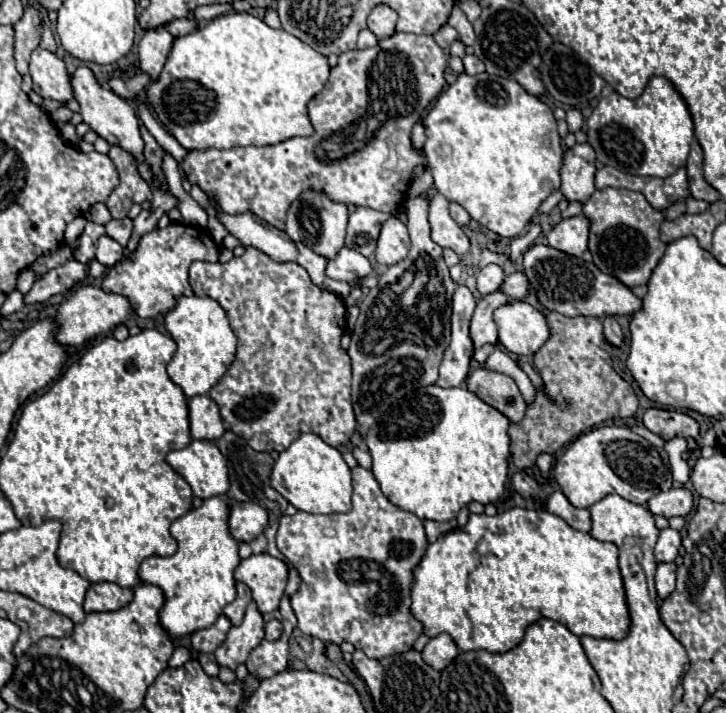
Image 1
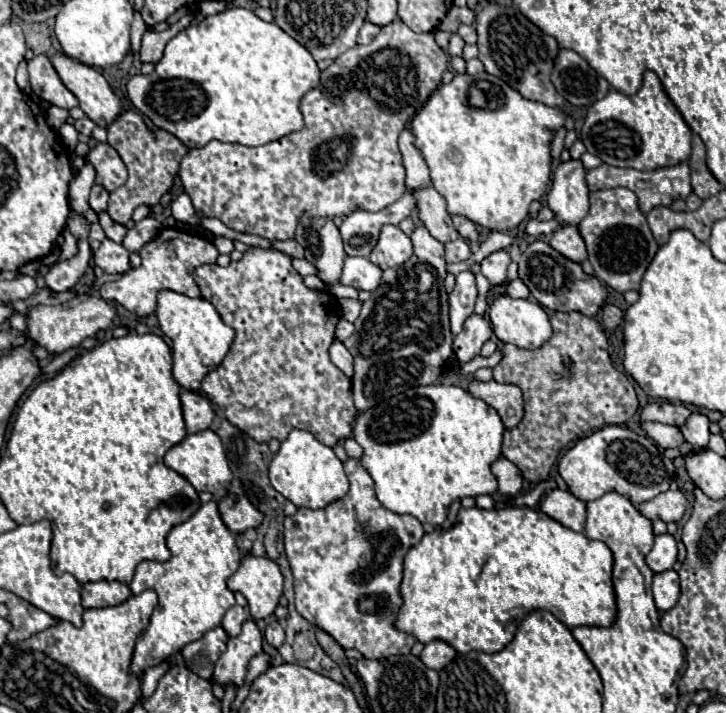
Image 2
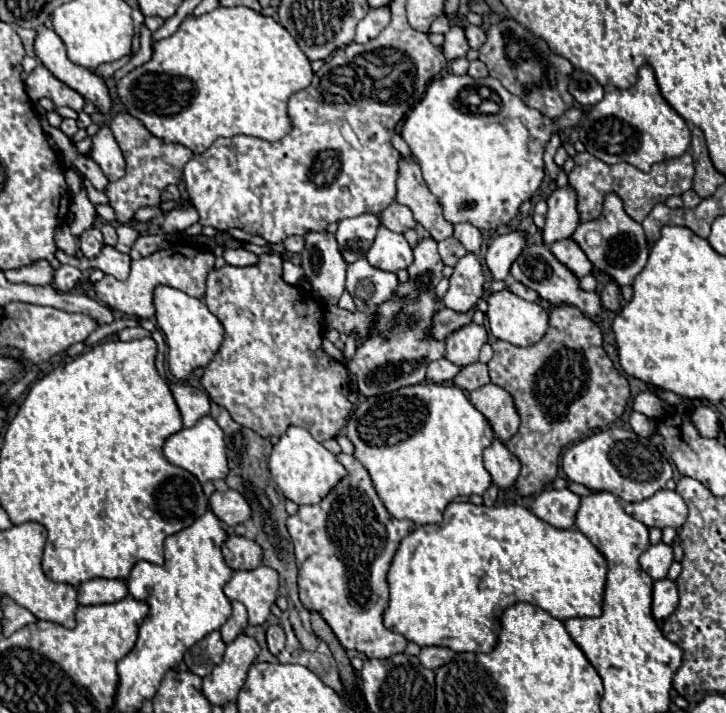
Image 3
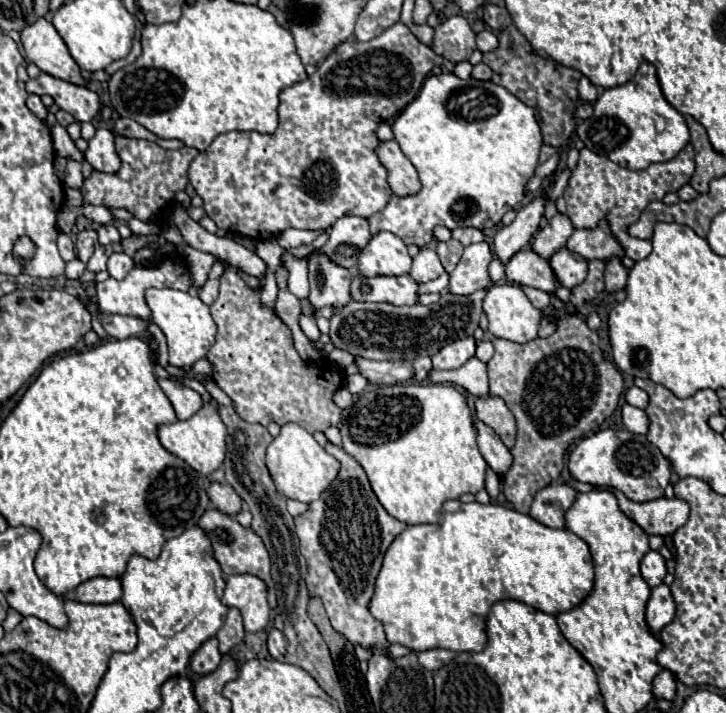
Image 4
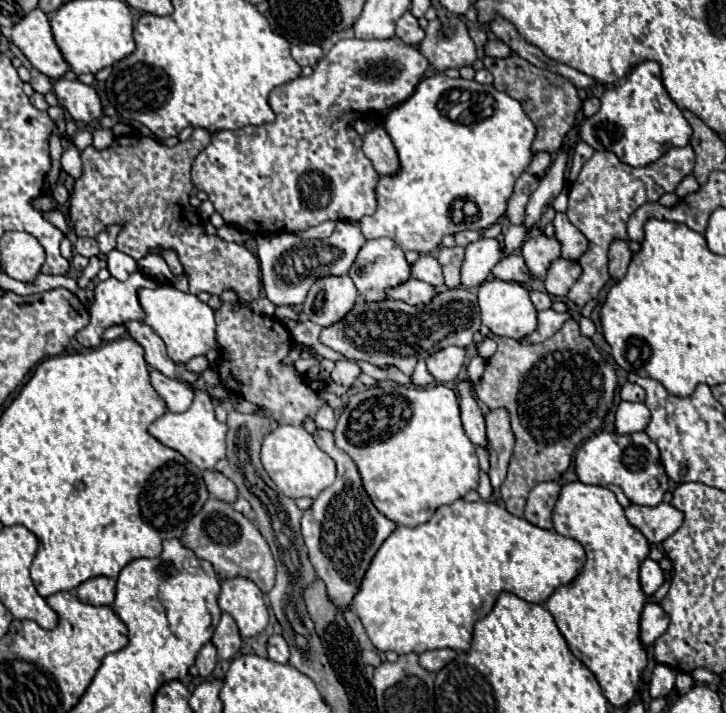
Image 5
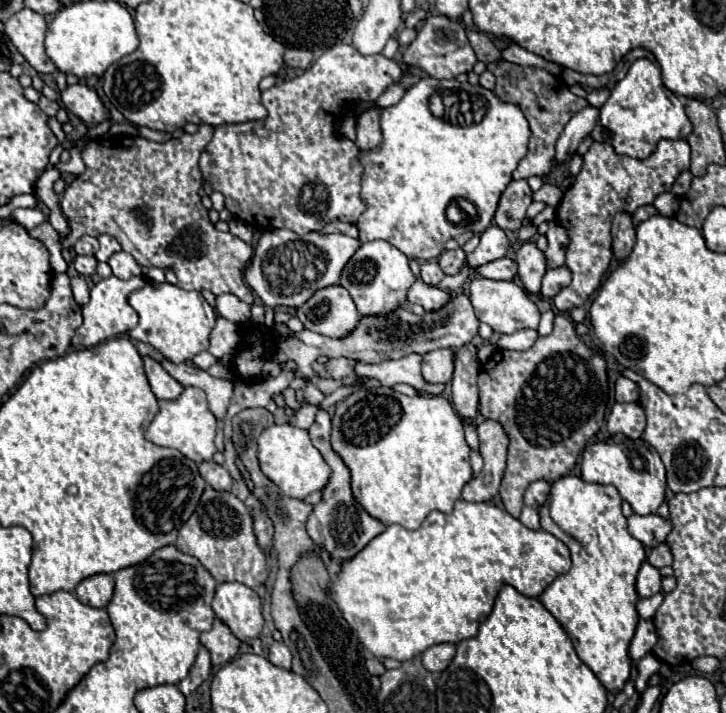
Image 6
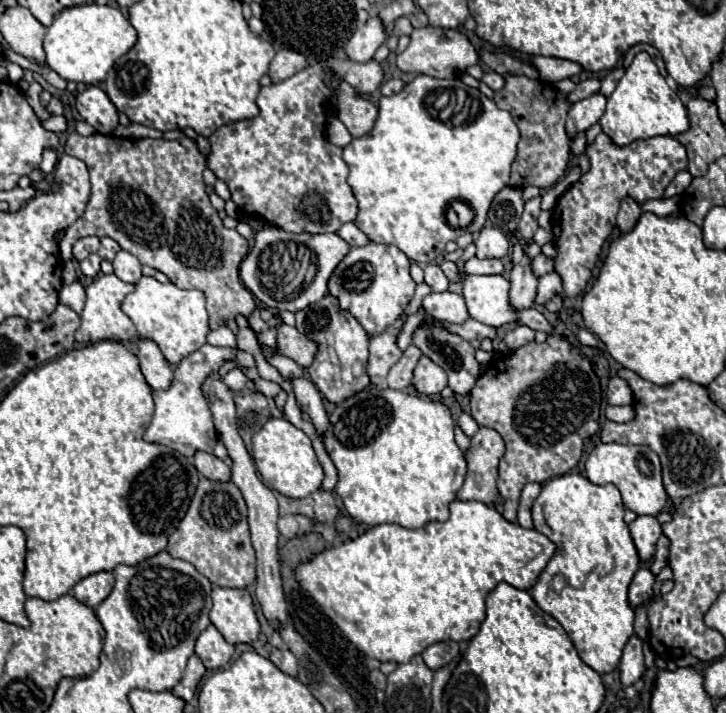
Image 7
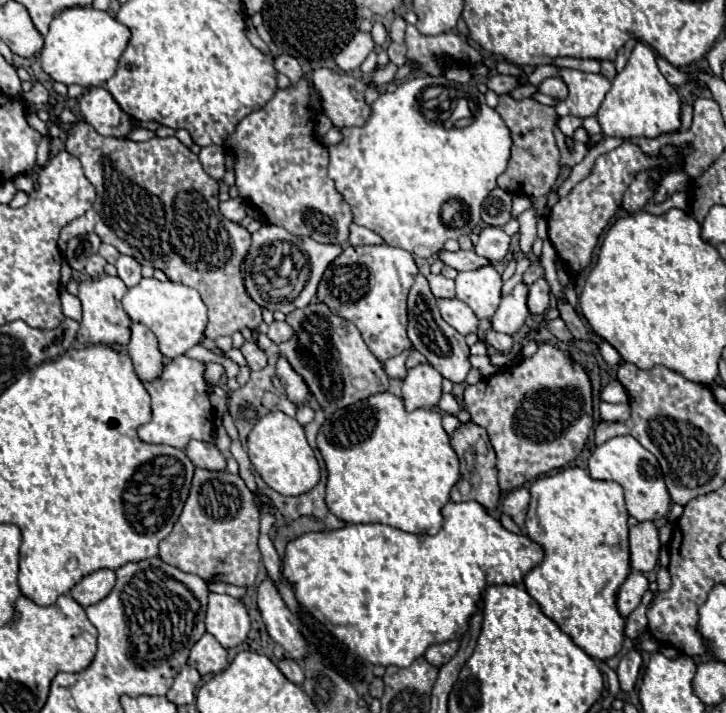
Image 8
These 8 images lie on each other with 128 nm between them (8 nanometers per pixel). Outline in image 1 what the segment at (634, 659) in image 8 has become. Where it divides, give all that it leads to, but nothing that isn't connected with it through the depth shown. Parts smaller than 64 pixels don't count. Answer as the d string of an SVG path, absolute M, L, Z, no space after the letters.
M660 562L658 570L656 570L656 592L658 592L658 596L666 598L674 590L674 582L676 582L676 564L674 562L670 562L670 564Z

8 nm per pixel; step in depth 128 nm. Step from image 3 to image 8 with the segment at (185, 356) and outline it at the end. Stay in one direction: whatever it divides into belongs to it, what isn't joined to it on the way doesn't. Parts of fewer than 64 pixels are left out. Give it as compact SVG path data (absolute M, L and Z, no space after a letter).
M142 278L134 288L126 292L122 298L126 314L132 318L132 322L140 322L148 326L160 344L160 352L174 360L182 356L192 346L200 344L206 330L206 306L200 298L200 292L194 288L188 288L184 284L176 282L160 282L156 278Z

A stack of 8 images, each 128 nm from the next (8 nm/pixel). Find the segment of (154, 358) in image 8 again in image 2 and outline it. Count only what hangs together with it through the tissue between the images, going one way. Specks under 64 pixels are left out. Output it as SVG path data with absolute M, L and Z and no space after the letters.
M180 392L180 400L188 434L196 434L196 430L208 430L212 418L216 416L210 400L202 392Z

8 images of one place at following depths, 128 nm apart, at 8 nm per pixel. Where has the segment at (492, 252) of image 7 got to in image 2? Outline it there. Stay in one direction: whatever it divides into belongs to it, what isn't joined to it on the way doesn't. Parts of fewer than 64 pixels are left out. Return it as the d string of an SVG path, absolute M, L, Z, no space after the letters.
M460 272L456 276L456 286L450 292L450 322L452 322L452 334L456 336L462 330L464 320L474 312L476 304L476 282L472 272Z

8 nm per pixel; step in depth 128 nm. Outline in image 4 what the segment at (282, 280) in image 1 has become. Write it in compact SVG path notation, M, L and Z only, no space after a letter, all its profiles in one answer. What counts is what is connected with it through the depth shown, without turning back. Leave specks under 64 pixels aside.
M226 270L220 278L220 296L216 302L210 306L212 308L212 318L218 326L216 342L208 352L208 360L214 368L214 382L216 386L234 402L236 414L244 418L246 422L262 424L268 426L270 422L276 422L280 426L288 422L296 422L302 428L306 428L310 434L314 432L324 432L330 426L338 426L342 408L338 408L332 400L334 392L342 388L344 376L336 366L322 364L322 368L316 368L300 358L292 344L292 332L290 328L274 314L274 308L264 306L260 302L262 296L262 286L252 288L244 282L244 278L234 272Z

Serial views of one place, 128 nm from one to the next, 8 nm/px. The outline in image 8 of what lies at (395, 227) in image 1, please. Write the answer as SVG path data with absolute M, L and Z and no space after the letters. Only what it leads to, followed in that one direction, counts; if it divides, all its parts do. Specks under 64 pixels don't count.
M386 244L344 246L344 252L326 268L318 286L318 298L326 302L328 308L338 316L354 322L372 354L380 362L386 362L402 350L412 348L406 336L406 300L416 274L418 268L412 254L402 248L392 248Z

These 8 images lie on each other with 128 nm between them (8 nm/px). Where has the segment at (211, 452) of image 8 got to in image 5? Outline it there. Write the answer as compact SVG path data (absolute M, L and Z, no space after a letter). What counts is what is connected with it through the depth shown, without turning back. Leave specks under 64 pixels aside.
M214 470L204 472L204 482L212 498L220 498L222 502L228 502L228 504L232 504L238 498L238 490L234 482L222 476L220 472L214 472Z

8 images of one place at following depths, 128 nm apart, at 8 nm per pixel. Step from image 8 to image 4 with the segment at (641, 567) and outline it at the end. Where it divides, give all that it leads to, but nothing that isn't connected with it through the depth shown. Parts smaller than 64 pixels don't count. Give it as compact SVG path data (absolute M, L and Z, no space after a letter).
M596 488L596 490L610 490L618 498L620 510L632 518L646 534L658 534L662 538L672 536L680 526L688 522L690 506L680 498L666 498L660 496L650 502L632 502L620 490L612 488Z

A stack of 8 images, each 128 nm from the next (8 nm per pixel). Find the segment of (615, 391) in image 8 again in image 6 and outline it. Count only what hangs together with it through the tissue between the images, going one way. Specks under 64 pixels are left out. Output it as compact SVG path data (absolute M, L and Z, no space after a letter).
M620 376L616 380L616 400L618 402L638 402L638 398L640 398L640 388L632 380Z

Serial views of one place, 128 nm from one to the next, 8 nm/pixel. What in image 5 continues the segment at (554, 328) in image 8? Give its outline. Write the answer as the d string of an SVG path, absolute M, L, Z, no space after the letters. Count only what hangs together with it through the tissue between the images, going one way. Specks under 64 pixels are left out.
M486 280L480 284L478 304L482 312L482 324L488 326L496 336L524 340L536 330L536 308L530 302L530 294L522 284L504 280Z

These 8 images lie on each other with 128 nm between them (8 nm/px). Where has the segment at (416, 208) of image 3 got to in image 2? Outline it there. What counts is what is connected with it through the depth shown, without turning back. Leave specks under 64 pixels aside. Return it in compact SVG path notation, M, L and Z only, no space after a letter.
M430 186L416 192L418 208L420 208L420 220L428 228L428 232L438 242L450 242L458 238L458 230L452 224L452 218L446 210L446 200Z

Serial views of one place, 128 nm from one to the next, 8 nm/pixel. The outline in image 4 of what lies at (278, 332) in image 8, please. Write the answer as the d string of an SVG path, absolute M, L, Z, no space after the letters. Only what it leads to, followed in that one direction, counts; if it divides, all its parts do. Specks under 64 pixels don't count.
M486 288L470 296L442 292L442 298L430 306L350 302L330 318L330 338L338 348L348 350L352 356L372 360L416 360L418 356L434 356L448 342L474 334L482 314L482 300L486 292Z

